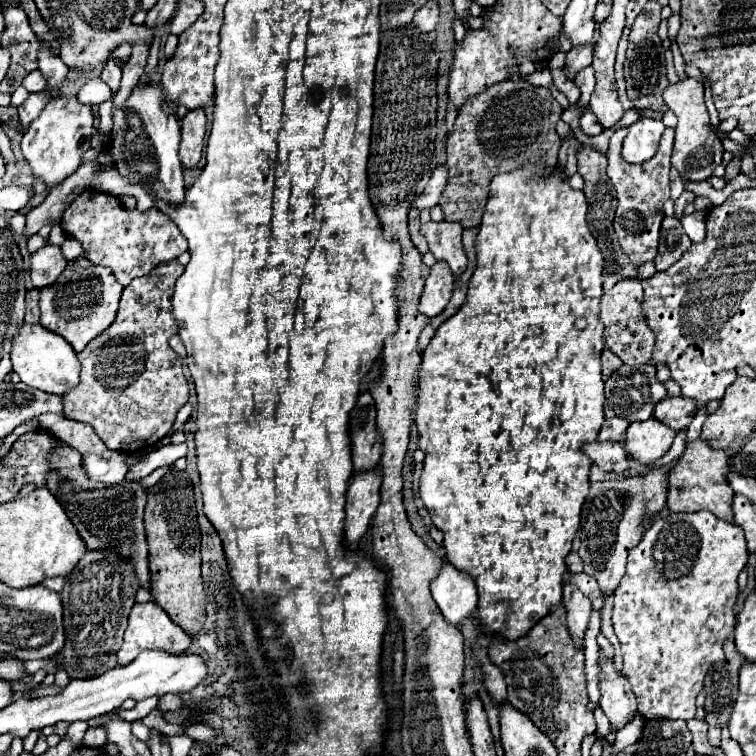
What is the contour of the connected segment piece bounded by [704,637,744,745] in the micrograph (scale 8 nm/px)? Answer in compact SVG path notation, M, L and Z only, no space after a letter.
M728 637L724 641L726 659L716 663L706 679L704 679L704 693L706 693L706 723L708 723L708 739L712 745L720 743L720 729L728 723L732 701L738 695L738 671L744 665L744 657L736 651L734 639Z

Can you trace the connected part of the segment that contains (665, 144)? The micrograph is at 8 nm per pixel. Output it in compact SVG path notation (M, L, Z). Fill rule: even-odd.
M620 127L614 131L610 137L610 147L608 147L608 177L612 185L616 187L616 217L614 217L614 231L618 235L618 243L622 251L630 257L632 265L644 265L646 261L654 261L658 253L658 237L660 237L660 223L664 219L662 205L670 199L670 181L668 181L668 171L670 171L670 159L674 144L674 129L666 128L662 141L659 143L658 151L652 159L642 163L642 165L630 165L622 159L620 149L622 141L628 134L627 127Z

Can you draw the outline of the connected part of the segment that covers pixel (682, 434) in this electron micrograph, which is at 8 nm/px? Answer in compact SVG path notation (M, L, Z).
M678 431L676 437L674 437L674 443L672 443L672 447L670 447L670 451L668 451L668 453L666 453L654 467L666 465L666 463L678 459L678 457L684 453L684 449L686 449L686 431Z

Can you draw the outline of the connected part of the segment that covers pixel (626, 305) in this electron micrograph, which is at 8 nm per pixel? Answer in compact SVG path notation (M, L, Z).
M638 279L618 281L601 299L600 321L604 324L604 345L610 351L614 351L626 365L632 367L648 363L654 347L654 333L646 327L640 299L642 299L642 285Z

